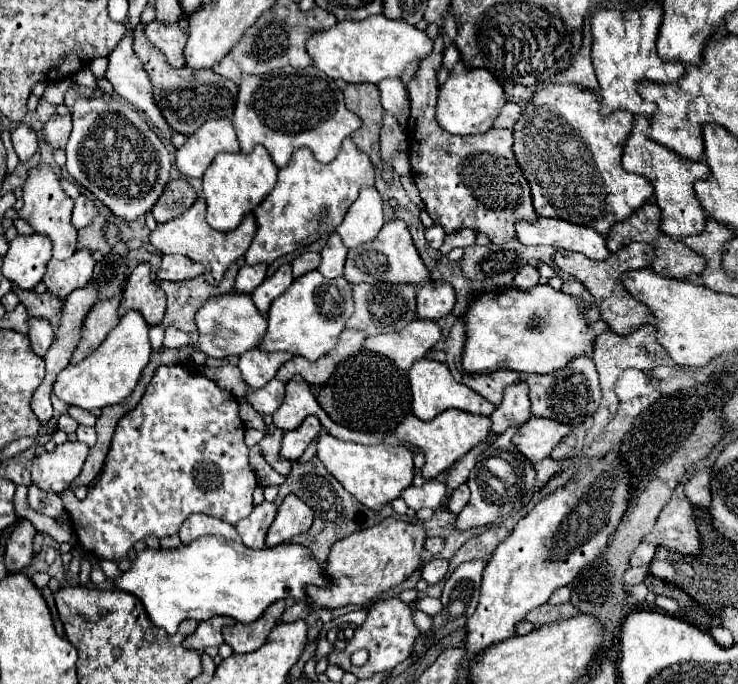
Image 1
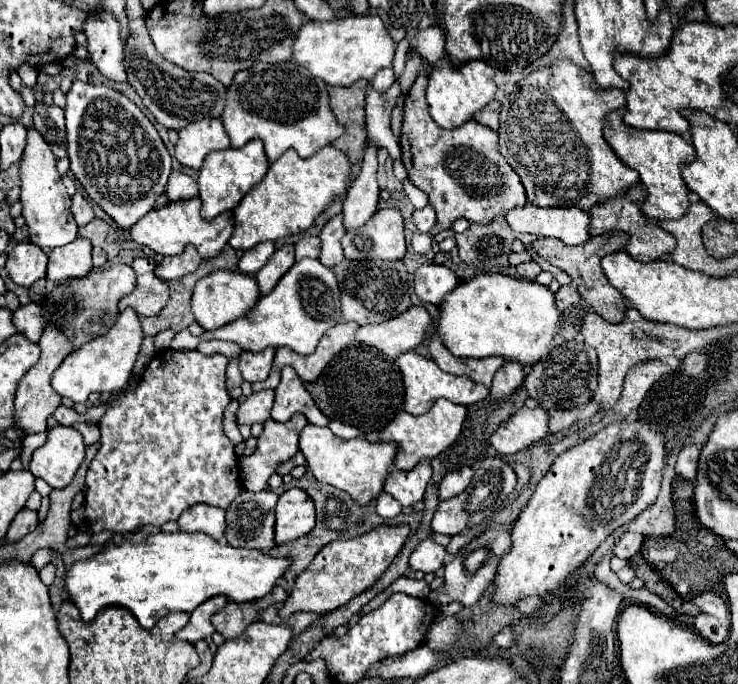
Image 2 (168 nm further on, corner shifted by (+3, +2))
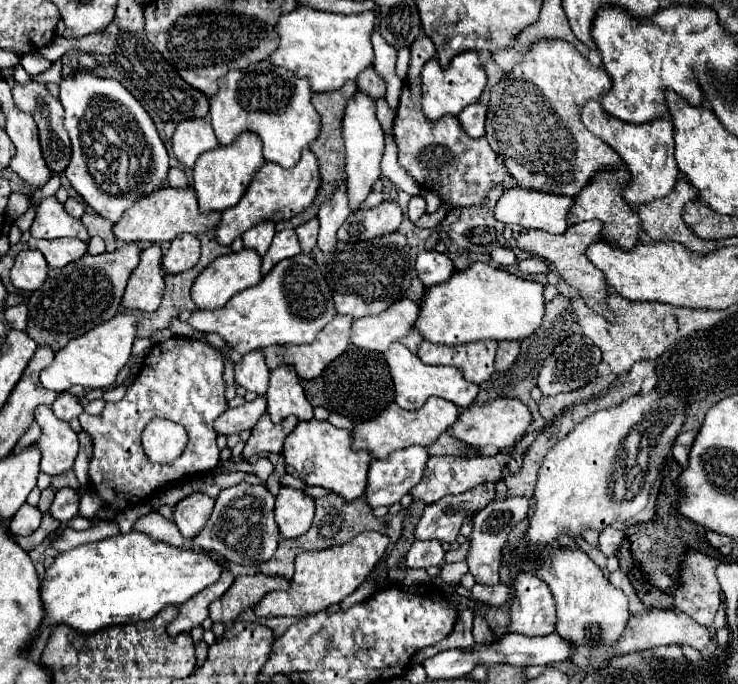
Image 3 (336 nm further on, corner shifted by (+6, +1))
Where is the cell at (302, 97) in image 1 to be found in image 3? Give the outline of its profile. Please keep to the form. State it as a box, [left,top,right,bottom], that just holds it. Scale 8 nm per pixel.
[209,60,321,168]

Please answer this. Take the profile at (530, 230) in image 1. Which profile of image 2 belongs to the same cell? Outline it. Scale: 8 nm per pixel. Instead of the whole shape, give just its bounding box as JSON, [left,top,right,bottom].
[506,203,588,245]

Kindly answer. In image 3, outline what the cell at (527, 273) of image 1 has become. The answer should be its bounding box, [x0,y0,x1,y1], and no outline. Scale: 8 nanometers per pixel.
[519,258,549,276]

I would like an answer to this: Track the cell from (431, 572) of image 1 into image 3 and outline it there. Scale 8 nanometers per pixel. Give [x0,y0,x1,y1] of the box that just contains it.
[405,540,445,568]

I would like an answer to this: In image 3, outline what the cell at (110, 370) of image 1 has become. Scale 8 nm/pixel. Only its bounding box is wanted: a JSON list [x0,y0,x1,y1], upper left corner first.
[41,312,135,392]

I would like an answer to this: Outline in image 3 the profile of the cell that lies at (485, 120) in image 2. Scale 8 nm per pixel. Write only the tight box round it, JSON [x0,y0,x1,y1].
[457,102,487,138]

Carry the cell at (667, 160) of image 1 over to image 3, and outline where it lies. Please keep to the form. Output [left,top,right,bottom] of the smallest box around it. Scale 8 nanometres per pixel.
[581,100,679,206]

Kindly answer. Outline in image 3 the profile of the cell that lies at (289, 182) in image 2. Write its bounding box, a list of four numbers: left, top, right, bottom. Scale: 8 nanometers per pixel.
[215,148,319,246]

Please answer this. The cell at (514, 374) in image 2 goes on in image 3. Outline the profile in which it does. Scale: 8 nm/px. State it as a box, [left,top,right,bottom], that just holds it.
[495,342,519,372]

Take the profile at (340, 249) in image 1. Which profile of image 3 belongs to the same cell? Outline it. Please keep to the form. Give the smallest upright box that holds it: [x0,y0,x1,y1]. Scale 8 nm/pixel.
[317,182,351,252]

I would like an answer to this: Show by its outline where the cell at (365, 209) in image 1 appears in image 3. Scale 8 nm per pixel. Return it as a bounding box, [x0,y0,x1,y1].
[343,90,383,210]

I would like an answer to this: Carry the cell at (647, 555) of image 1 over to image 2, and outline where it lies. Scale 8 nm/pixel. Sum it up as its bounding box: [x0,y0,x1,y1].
[614,533,644,559]

